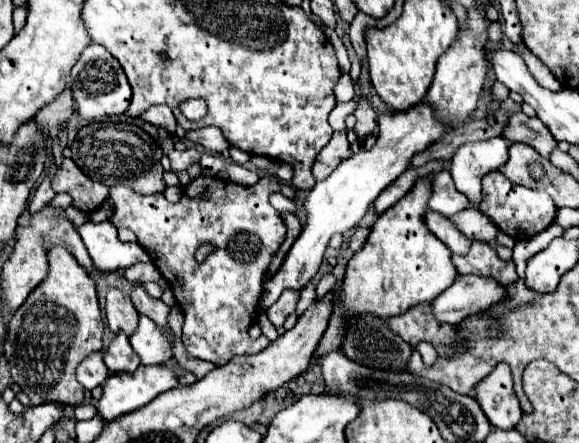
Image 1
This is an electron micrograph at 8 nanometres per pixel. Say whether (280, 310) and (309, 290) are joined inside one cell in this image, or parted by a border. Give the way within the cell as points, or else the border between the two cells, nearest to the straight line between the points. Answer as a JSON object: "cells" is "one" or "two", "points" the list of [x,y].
{"cells":"two","points":[[295,312],[297,302],[299,302],[301,297],[302,289]]}

